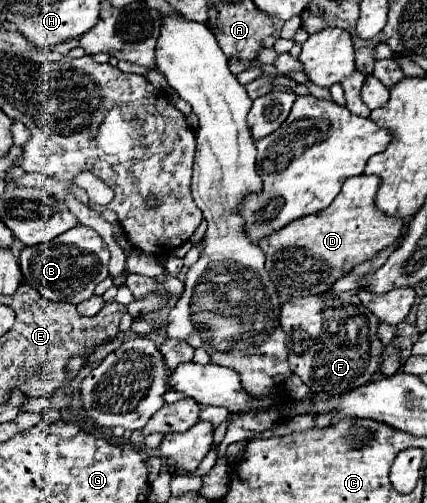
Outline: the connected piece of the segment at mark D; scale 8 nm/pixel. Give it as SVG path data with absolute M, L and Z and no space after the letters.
M376 175L350 177L344 181L342 191L330 207L308 217L300 217L280 231L260 239L258 245L266 253L266 271L280 293L288 297L320 295L356 265L396 243L404 221L390 219L374 207L378 187L380 179L376 179Z

